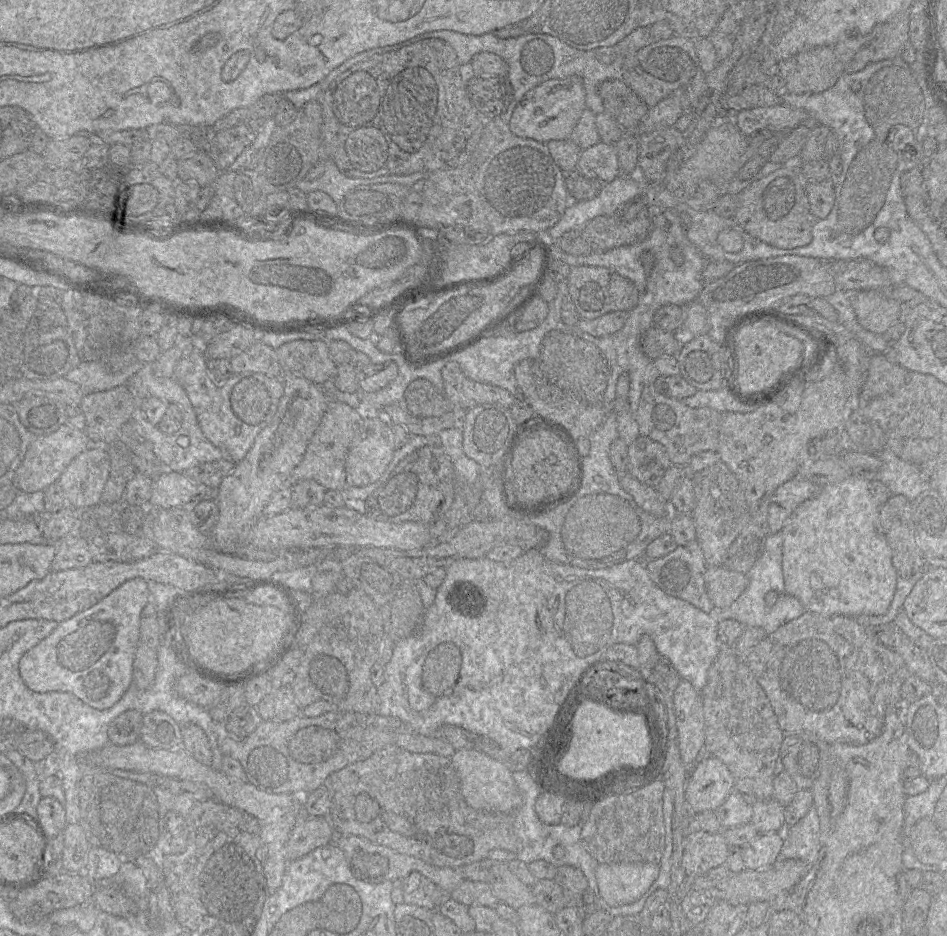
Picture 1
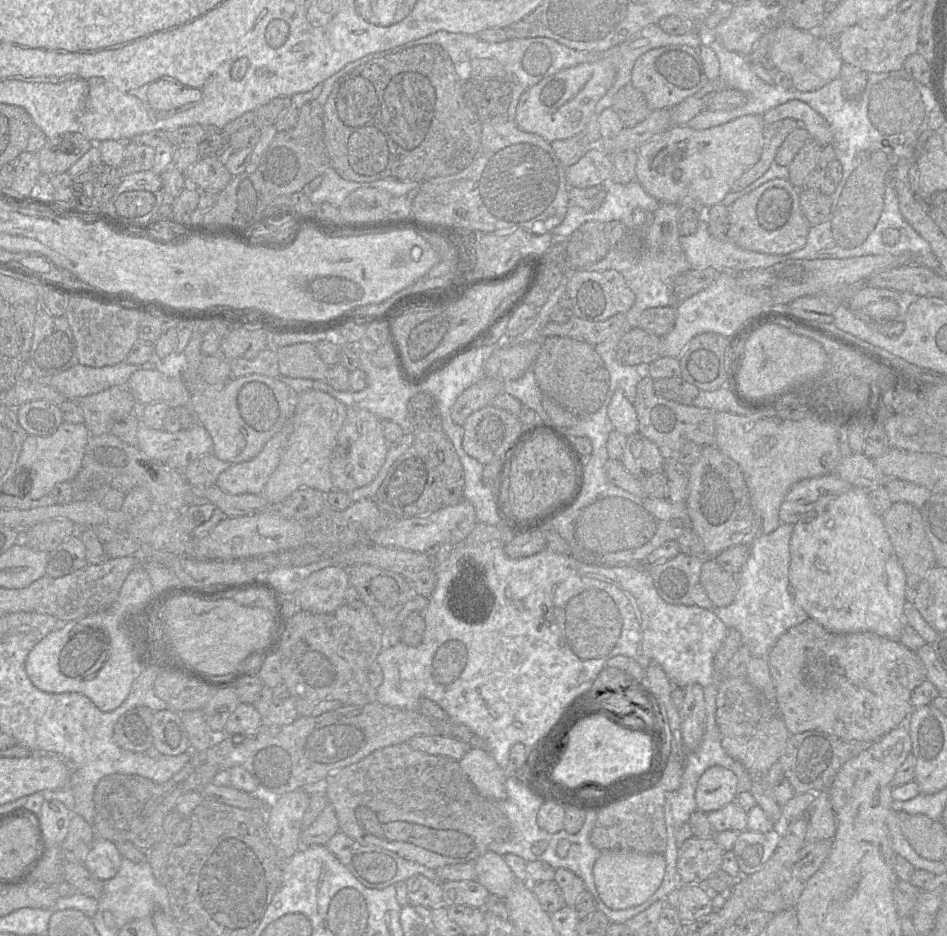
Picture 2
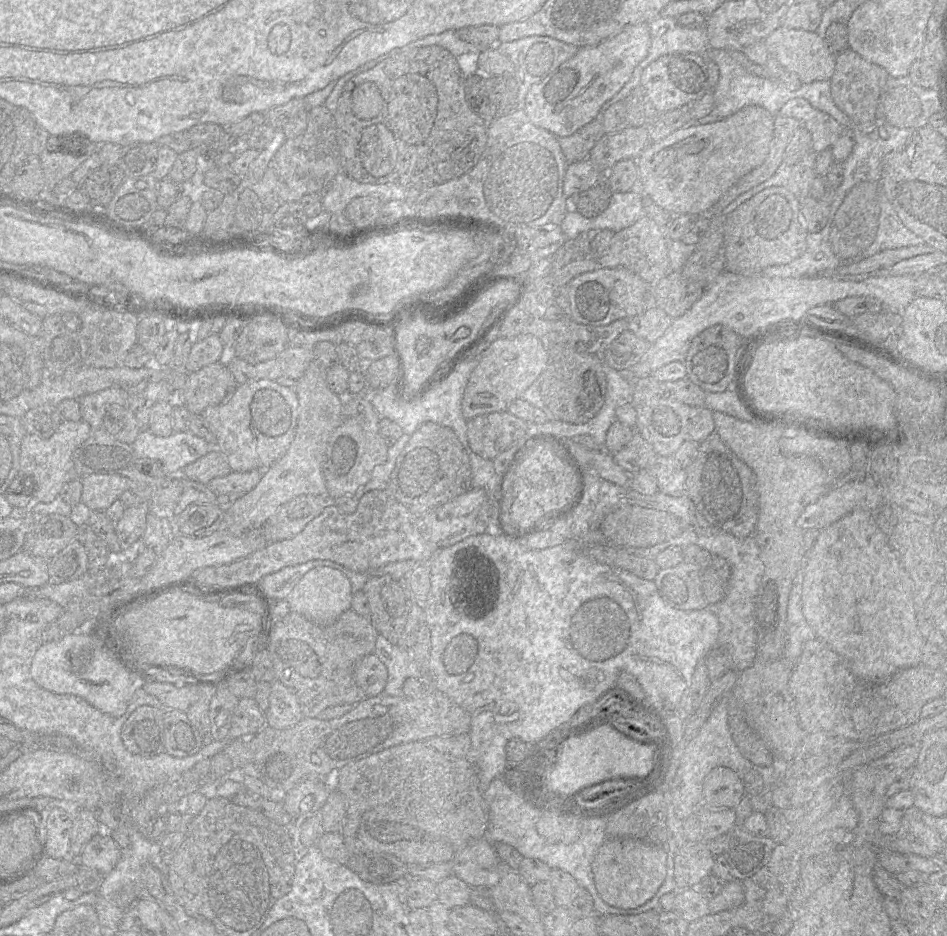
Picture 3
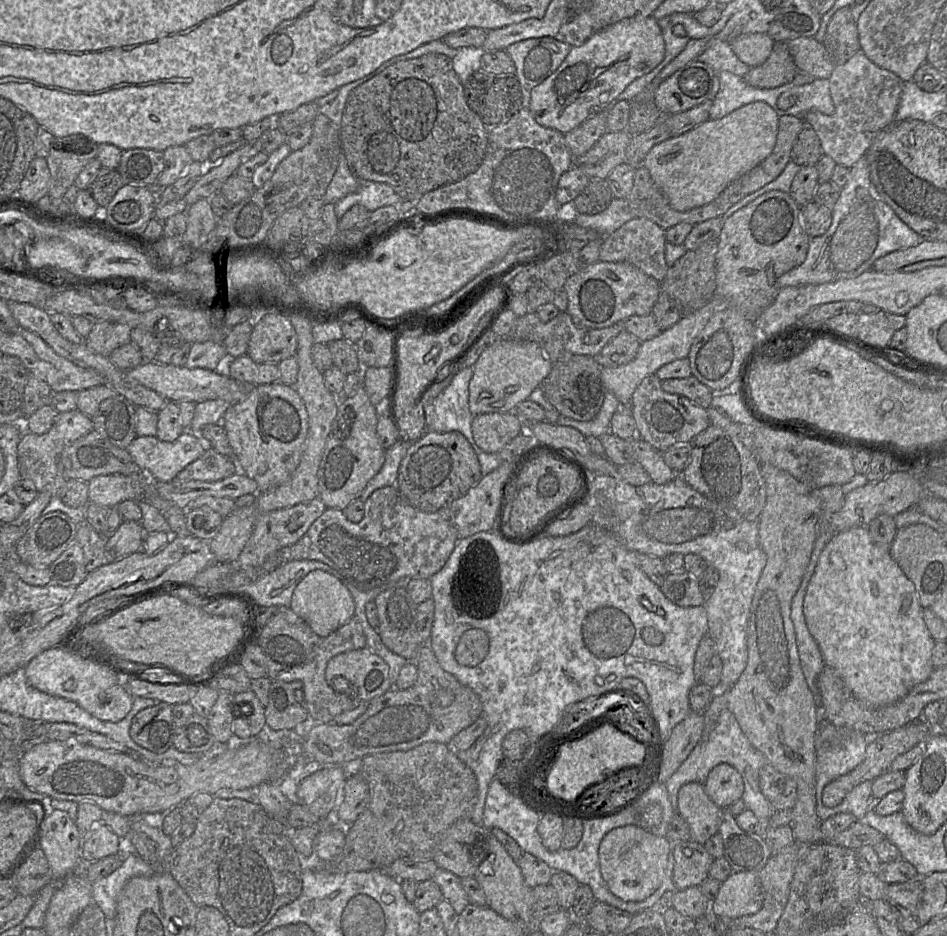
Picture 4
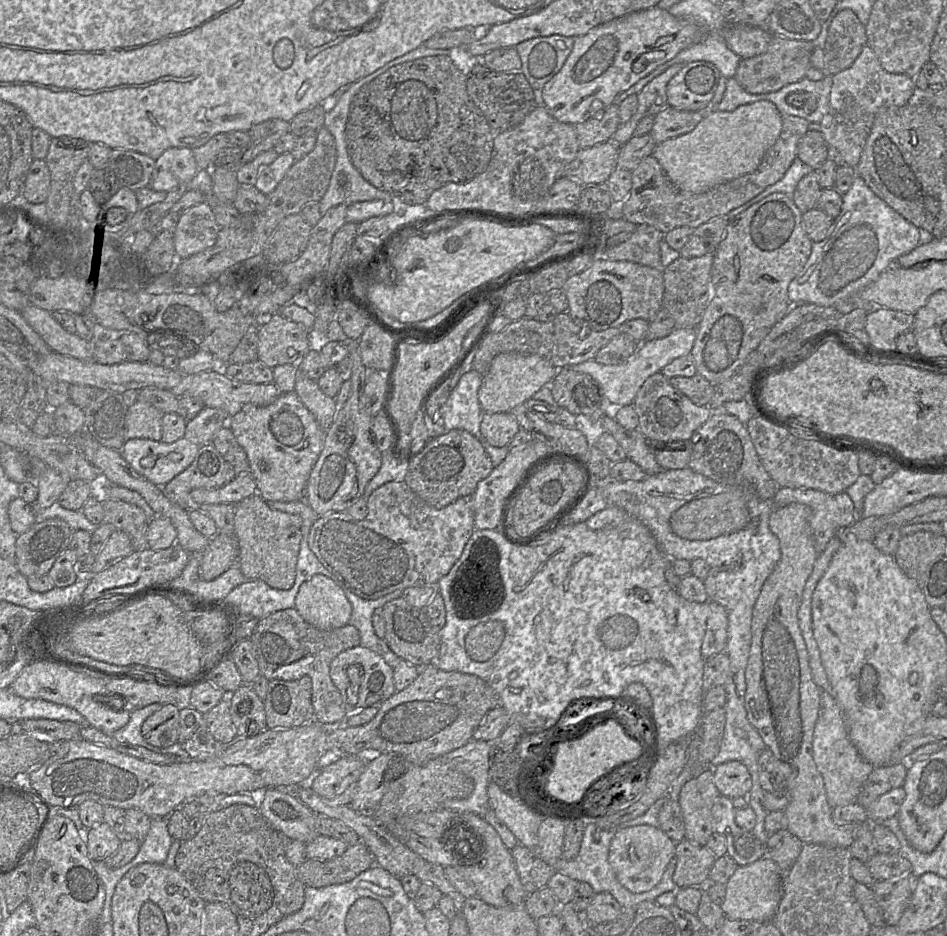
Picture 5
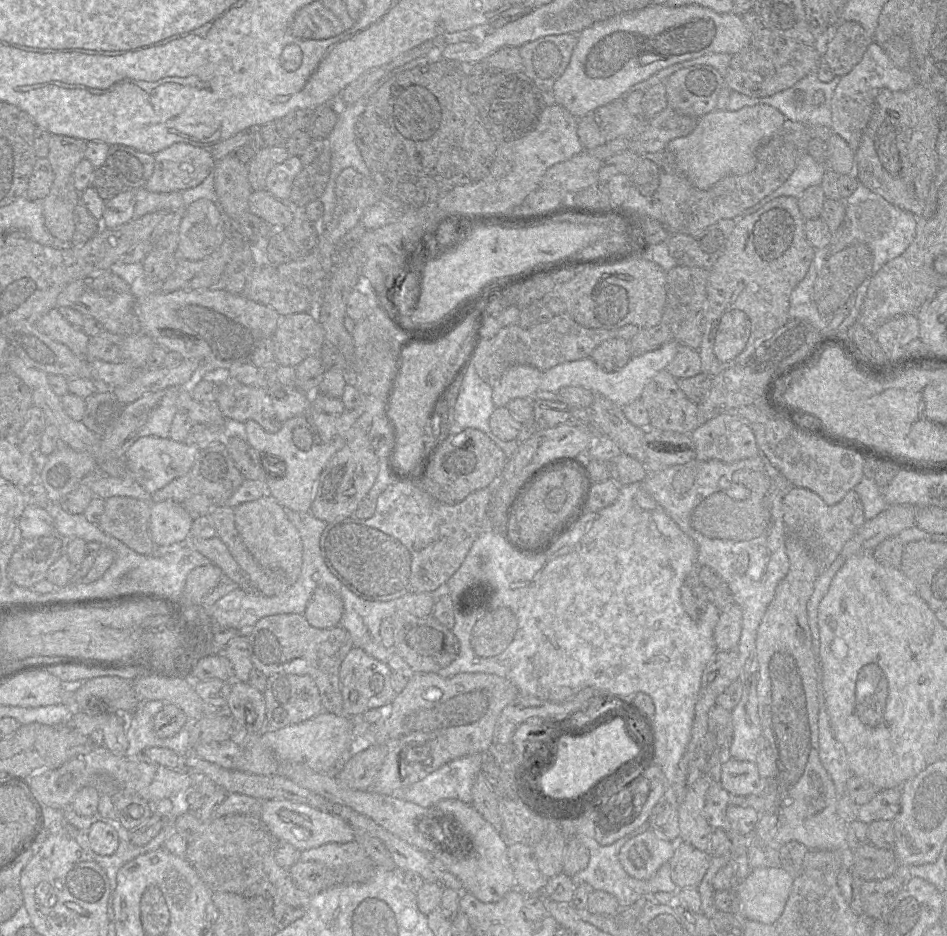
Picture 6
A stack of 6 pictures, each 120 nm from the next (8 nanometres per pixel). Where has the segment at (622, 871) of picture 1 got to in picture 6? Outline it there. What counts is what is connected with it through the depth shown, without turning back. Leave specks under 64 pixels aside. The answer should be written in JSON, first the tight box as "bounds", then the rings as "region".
{"bounds":[619,829,675,880],"region":[[[648,829],[630,838],[619,851],[624,870],[639,880],[650,879],[658,869],[669,862],[675,843]]]}

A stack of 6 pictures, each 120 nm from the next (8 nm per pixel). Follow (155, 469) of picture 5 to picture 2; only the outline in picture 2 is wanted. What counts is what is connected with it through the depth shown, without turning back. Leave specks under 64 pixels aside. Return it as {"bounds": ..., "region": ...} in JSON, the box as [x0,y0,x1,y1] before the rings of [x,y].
{"bounds":[137,419,214,471],"region":[[[139,419],[137,438],[137,447],[145,455],[175,471],[183,471],[192,461],[214,452],[212,438],[202,424],[194,425],[188,429],[182,428],[178,432],[171,433],[165,430],[151,429],[145,425],[142,419]]]}

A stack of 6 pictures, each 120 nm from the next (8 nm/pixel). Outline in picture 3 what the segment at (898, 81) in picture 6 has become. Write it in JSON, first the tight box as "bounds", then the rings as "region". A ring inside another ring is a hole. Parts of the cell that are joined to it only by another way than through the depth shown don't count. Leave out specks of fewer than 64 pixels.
{"bounds":[778,50,889,163],"region":[[[847,50],[837,56],[836,71],[831,78],[833,100],[854,124],[874,124],[880,95],[889,77],[889,74],[882,67],[866,61],[851,50]],[[790,99],[782,106],[778,115],[797,119],[810,132],[813,151],[816,153],[830,150],[836,161],[842,163],[851,154],[855,139],[850,127],[816,109],[806,99]]]}

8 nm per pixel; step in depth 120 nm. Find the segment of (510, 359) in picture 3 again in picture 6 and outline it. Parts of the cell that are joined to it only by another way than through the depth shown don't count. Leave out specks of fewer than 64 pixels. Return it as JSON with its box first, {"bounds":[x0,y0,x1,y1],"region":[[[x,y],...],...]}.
{"bounds":[492,365,544,408],"region":[[[526,365],[513,366],[508,369],[493,386],[492,401],[496,408],[506,407],[515,398],[529,398],[540,390],[544,372]]]}

